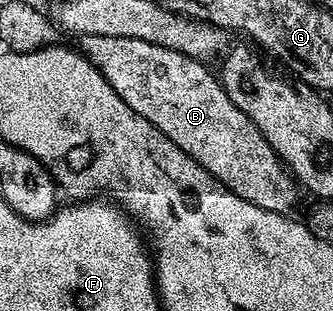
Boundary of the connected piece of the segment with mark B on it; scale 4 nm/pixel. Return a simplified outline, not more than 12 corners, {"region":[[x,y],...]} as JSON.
{"region":[[82,36],[114,94],[246,202],[298,185],[205,61]]}

